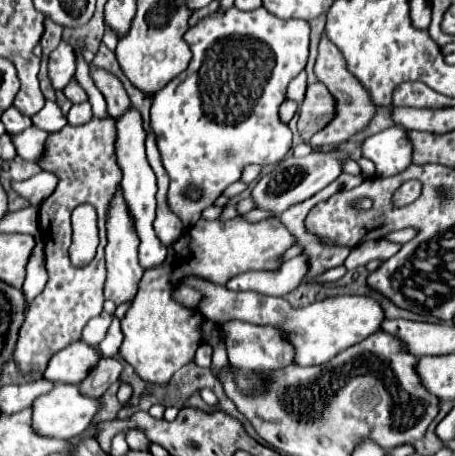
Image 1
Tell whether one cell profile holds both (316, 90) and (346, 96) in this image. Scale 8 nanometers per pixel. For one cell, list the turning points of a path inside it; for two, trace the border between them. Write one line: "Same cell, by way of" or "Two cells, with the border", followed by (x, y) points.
Two cells, with the border (308, 142), (313, 135), (321, 132), (321, 129), (325, 129), (337, 114), (336, 97), (327, 89), (324, 83), (318, 82)

